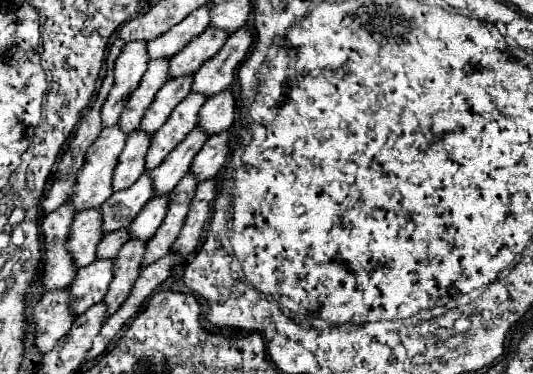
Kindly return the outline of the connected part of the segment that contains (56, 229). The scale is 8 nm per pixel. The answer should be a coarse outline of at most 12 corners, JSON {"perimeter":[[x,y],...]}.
{"perimeter":[[71,205],[41,219],[47,291],[69,287],[75,267],[65,237],[75,217]]}

